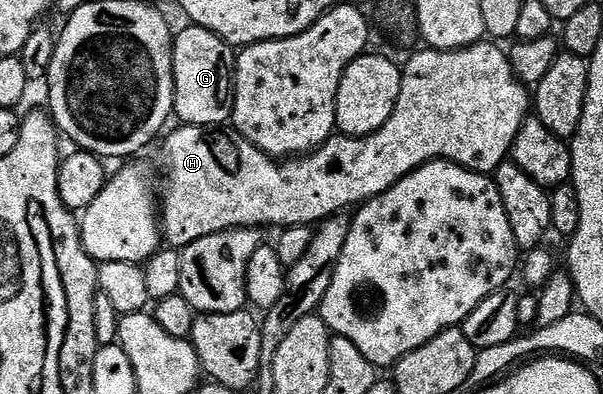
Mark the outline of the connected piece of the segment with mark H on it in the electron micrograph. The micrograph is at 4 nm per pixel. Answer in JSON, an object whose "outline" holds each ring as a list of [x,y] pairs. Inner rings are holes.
{"outline":[[[483,39],[478,44],[469,45],[463,49],[423,48],[423,53],[416,54],[402,69],[400,99],[396,99],[396,107],[392,107],[392,115],[388,115],[388,123],[384,123],[384,127],[380,127],[375,133],[367,137],[335,135],[309,155],[282,160],[275,159],[257,149],[252,143],[248,143],[248,139],[241,137],[233,127],[179,124],[178,129],[172,130],[173,128],[171,128],[165,134],[165,137],[167,136],[166,142],[162,145],[162,169],[166,172],[166,190],[161,190],[160,193],[160,233],[165,244],[181,251],[187,245],[196,243],[196,239],[204,239],[208,235],[222,233],[225,229],[258,229],[263,227],[262,225],[314,227],[334,214],[349,210],[349,205],[358,207],[372,198],[378,197],[384,191],[391,189],[397,181],[404,179],[409,173],[416,171],[421,165],[426,165],[430,161],[450,161],[453,165],[463,165],[465,169],[470,169],[474,173],[493,174],[494,170],[500,167],[500,163],[509,158],[510,148],[516,139],[516,131],[520,131],[520,127],[528,120],[528,114],[532,109],[532,97],[527,86],[523,85],[518,76],[514,74],[514,68],[510,66],[507,50],[505,48],[497,49],[496,46],[489,45],[489,43],[494,44]]]}

